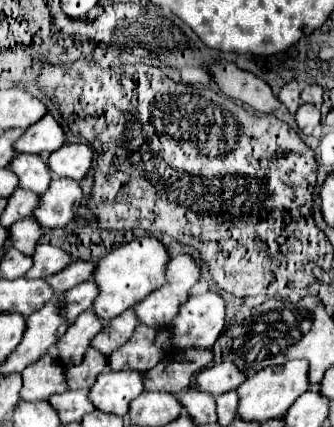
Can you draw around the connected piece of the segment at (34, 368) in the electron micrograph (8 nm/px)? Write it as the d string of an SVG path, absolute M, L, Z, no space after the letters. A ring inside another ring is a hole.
M49 354L39 358L35 364L29 364L21 376L21 398L27 402L47 400L51 394L61 394L67 390L65 368L59 360L55 360Z

